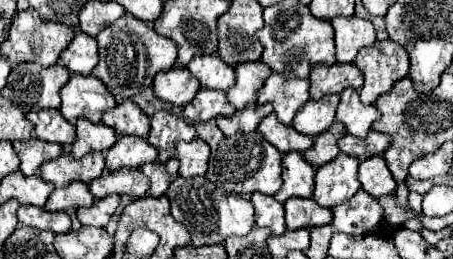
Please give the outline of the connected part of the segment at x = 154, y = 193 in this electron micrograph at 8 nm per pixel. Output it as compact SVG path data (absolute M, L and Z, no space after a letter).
M169 159L167 163L157 163L157 161L155 163L145 163L141 167L141 171L149 179L149 195L151 197L161 197L167 191L169 183L175 177L179 177L177 169L179 169L179 161L177 159Z

